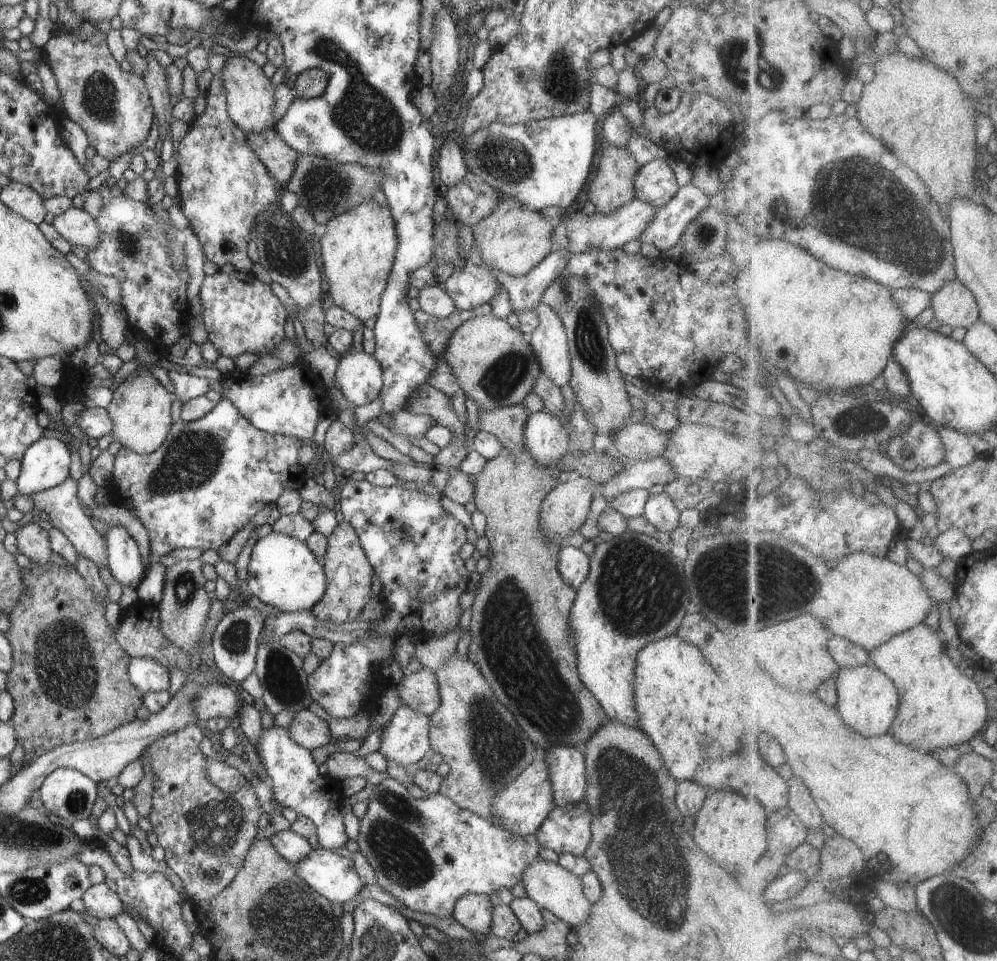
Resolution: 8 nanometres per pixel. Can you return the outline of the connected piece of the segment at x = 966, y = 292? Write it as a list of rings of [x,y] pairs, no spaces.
[[[960,278],[933,295],[934,316],[943,325],[970,328],[981,318],[981,306],[975,292]]]

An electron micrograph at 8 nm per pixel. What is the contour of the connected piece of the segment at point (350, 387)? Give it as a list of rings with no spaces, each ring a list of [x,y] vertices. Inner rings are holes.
[[[367,352],[339,356],[335,380],[352,407],[361,407],[381,396],[383,370],[377,358]]]

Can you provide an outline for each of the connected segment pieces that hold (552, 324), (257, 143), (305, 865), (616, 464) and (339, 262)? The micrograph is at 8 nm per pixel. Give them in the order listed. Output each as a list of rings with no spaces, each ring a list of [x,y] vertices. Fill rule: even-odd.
[[[546,303],[535,309],[540,324],[531,332],[528,341],[535,359],[540,365],[542,375],[558,386],[569,384],[571,379],[571,360],[569,340],[561,318]]]
[[[274,127],[259,133],[248,133],[247,143],[279,185],[290,180],[300,154],[282,140]]]
[[[322,848],[314,849],[293,868],[308,888],[321,894],[331,903],[344,903],[352,900],[364,887],[364,883],[361,883],[360,874],[354,866],[354,861],[338,856],[334,851]]]
[[[503,448],[497,457],[494,457],[492,460],[487,460],[482,472],[476,475],[477,482],[474,490],[474,501],[476,508],[484,513],[487,520],[484,535],[488,538],[490,544],[489,560],[491,565],[489,570],[482,574],[480,588],[478,589],[477,595],[474,596],[472,617],[470,618],[469,630],[471,632],[471,643],[469,645],[468,656],[470,660],[473,660],[474,664],[477,664],[477,667],[481,670],[484,678],[490,683],[496,698],[504,704],[505,707],[509,708],[509,711],[512,712],[514,718],[516,718],[519,727],[522,728],[522,730],[528,735],[528,738],[536,744],[537,749],[542,748],[542,750],[544,750],[548,745],[553,744],[581,747],[583,742],[587,738],[590,738],[602,723],[609,720],[607,714],[602,710],[600,703],[596,700],[596,697],[593,694],[590,694],[590,692],[582,686],[582,682],[580,682],[580,678],[578,678],[578,674],[576,674],[576,654],[574,654],[574,648],[572,648],[573,637],[569,630],[569,620],[571,616],[571,608],[577,595],[577,589],[566,584],[562,576],[560,576],[557,567],[557,558],[559,557],[560,547],[555,543],[550,543],[543,539],[539,523],[541,504],[543,503],[544,498],[546,498],[546,495],[555,487],[556,480],[564,479],[567,474],[573,473],[580,477],[589,478],[590,480],[597,482],[598,486],[602,488],[611,478],[619,475],[625,468],[626,466],[624,463],[621,463],[618,459],[615,459],[606,453],[594,451],[592,453],[582,453],[576,457],[575,455],[572,455],[570,451],[563,458],[563,463],[560,464],[558,469],[543,469],[533,461],[533,458],[530,456],[530,453],[526,448],[520,454],[514,454],[508,449]]]
[[[364,201],[324,224],[320,238],[321,272],[328,280],[325,301],[349,312],[362,322],[377,316],[382,293],[394,264],[397,234],[389,207]]]

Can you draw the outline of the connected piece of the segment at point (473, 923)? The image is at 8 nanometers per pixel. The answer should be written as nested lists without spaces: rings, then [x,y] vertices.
[[[470,893],[465,897],[460,898],[454,905],[452,915],[454,920],[462,924],[464,929],[471,930],[475,935],[486,935],[489,932],[492,922],[492,911],[494,906],[487,894]]]

